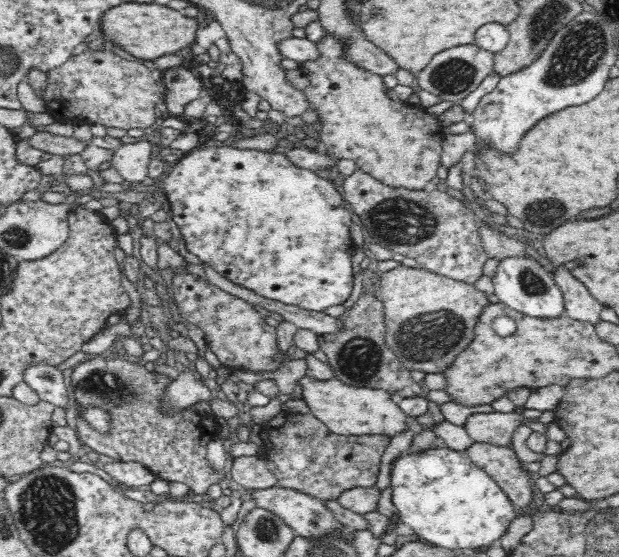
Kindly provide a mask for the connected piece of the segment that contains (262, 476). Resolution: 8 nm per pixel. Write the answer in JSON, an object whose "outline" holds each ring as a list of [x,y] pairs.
{"outline":[[[256,455],[241,456],[233,459],[232,479],[245,489],[264,489],[277,487],[277,479],[264,463],[264,459]]]}

